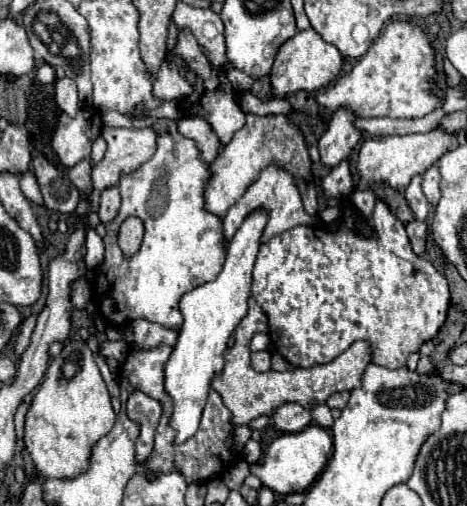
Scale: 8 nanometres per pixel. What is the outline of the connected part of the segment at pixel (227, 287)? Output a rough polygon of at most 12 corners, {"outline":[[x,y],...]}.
{"outline":[[267,221],[229,241],[217,279],[185,293],[165,367],[175,443],[195,435],[223,351],[247,315]]}

